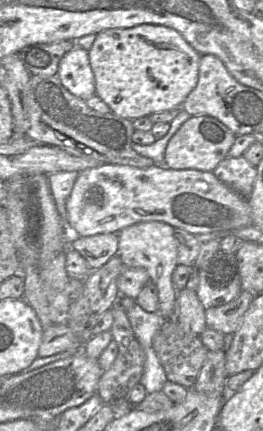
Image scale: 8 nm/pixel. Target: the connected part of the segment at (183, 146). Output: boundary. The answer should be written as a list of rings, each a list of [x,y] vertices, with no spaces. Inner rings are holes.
[[[191,116],[168,142],[164,164],[172,170],[213,172],[235,141],[235,135],[218,119],[211,116]]]

